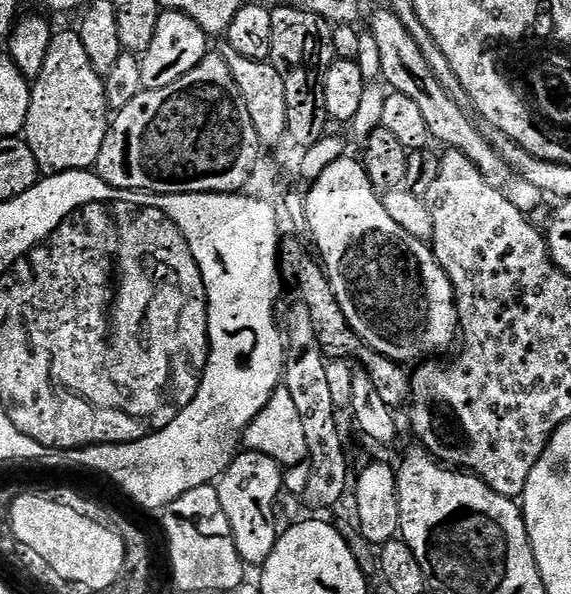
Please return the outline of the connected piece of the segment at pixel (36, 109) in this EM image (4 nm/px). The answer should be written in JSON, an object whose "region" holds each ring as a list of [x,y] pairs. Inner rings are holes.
{"region":[[[53,32],[42,75],[30,85],[30,111],[22,134],[41,170],[49,174],[69,173],[95,166],[110,124],[104,83],[105,78],[92,66],[86,47],[82,47],[79,32]]]}

